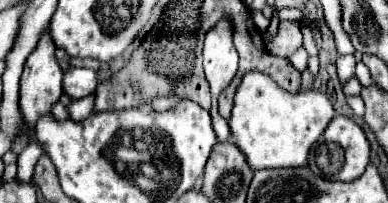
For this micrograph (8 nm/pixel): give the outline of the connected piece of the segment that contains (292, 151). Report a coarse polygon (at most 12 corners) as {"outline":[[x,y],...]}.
{"outline":[[243,77],[231,137],[253,171],[305,167],[335,111]]}

